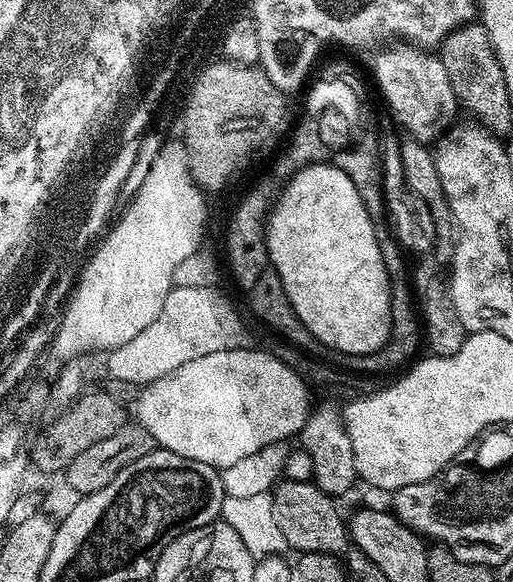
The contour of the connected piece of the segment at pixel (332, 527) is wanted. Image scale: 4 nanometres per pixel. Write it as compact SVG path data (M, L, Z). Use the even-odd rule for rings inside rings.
M282 481L272 491L275 520L279 520L279 528L285 537L286 547L294 546L297 552L310 554L332 554L341 556L351 546L346 519L341 519L337 506L330 495L324 494L312 481Z

